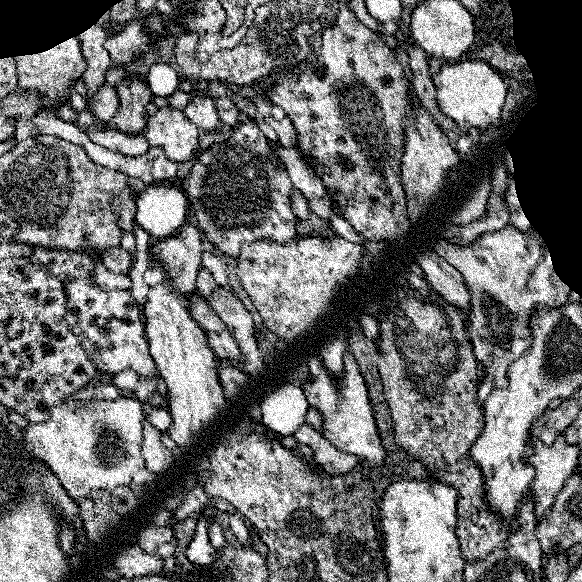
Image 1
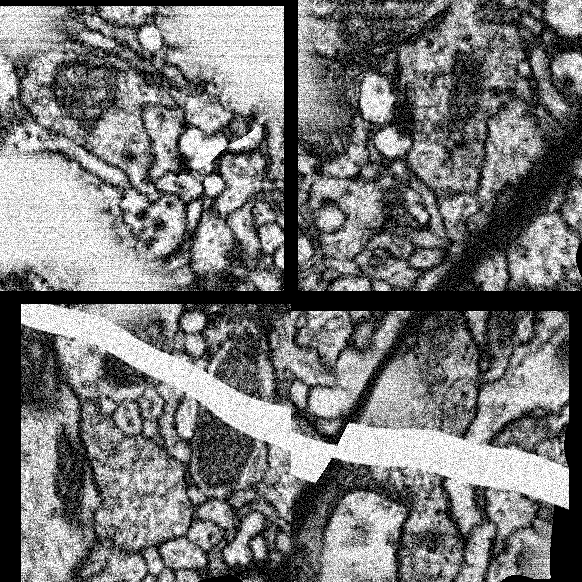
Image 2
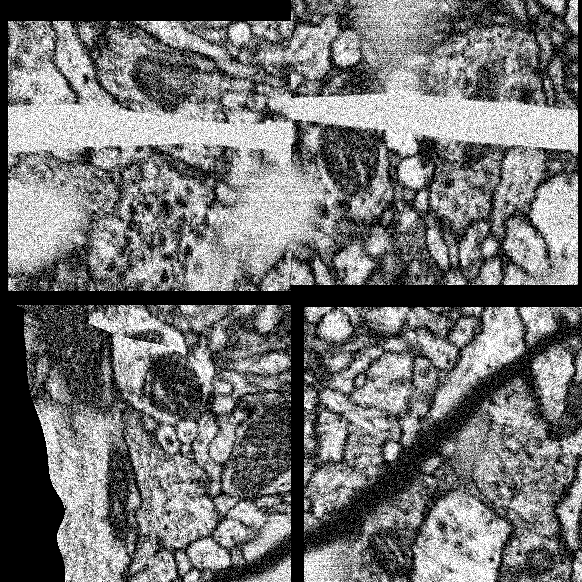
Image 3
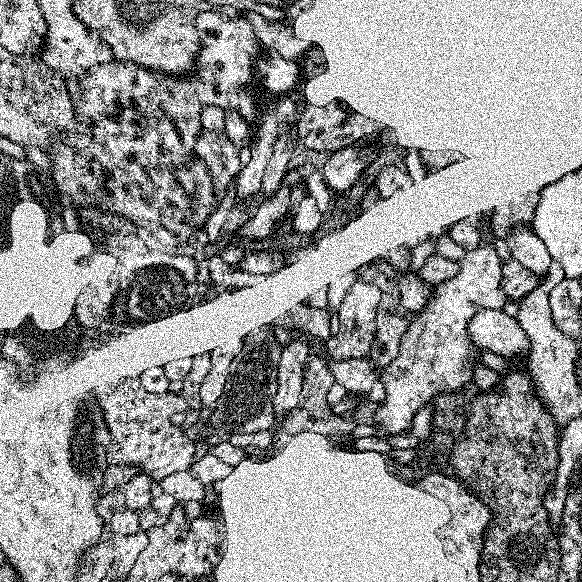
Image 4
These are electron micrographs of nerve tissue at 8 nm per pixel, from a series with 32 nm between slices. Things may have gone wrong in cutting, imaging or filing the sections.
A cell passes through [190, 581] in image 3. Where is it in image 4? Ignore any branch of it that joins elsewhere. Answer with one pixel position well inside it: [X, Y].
[164, 505]

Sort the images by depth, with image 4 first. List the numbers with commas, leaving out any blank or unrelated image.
4, 3, 2, 1

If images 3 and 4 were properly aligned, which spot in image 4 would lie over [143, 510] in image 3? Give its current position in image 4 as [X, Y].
[113, 444]

